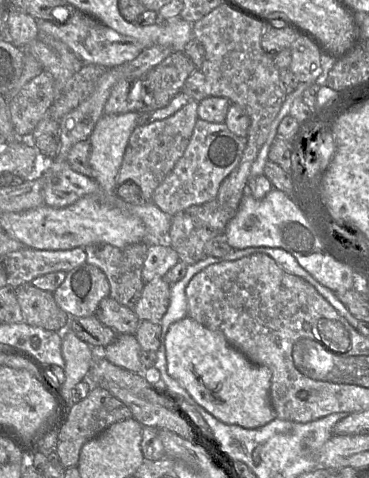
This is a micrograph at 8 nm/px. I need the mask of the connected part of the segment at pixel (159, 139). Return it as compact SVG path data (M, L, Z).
M190 100L166 119L137 126L129 137L123 161L116 176L117 186L126 181L133 181L140 187L145 202L152 202L155 189L172 171L187 147L198 119L197 112L198 102Z

